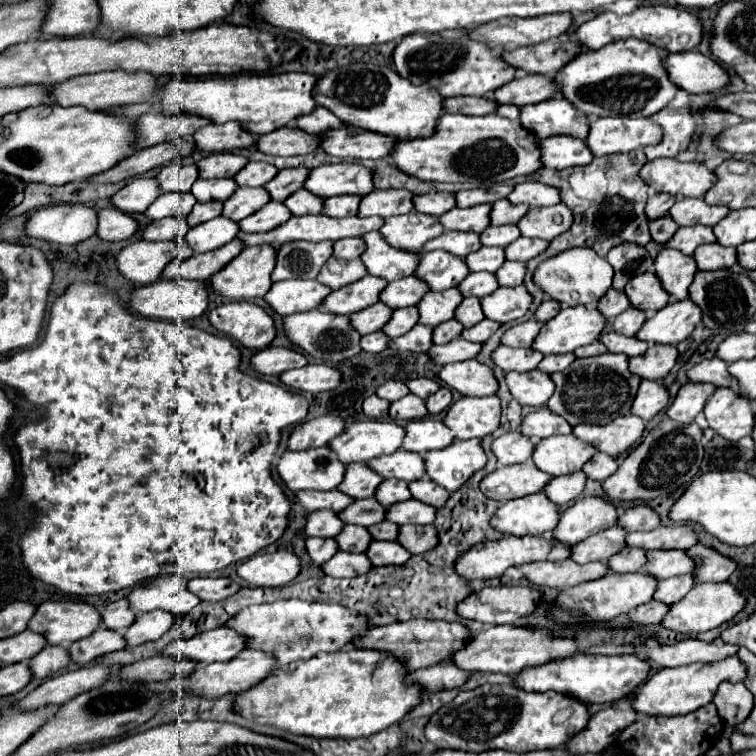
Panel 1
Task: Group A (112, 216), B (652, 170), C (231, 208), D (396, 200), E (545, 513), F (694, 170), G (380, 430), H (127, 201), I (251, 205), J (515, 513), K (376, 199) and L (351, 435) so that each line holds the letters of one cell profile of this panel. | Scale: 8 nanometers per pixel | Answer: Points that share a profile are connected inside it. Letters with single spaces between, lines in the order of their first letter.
A
B F
C I
D K
E J
G L
H

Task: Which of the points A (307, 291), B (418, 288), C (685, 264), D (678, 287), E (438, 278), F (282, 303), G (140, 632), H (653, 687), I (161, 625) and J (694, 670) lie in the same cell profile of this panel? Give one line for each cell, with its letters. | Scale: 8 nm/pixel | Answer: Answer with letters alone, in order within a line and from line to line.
A F
B
C D
E
G I
H J

